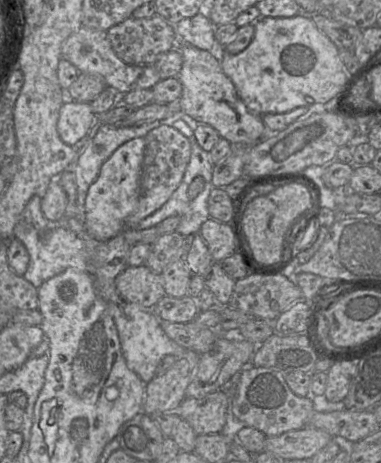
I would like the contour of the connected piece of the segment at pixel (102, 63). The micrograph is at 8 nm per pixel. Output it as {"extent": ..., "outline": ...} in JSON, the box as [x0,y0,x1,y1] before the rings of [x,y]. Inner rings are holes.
{"extent":[61,26,161,94],"outline":[[[85,26],[70,35],[61,48],[61,58],[71,62],[81,73],[101,75],[109,87],[126,94],[132,90],[151,89],[161,78],[154,65],[135,66],[123,62],[114,52],[107,31]]]}

